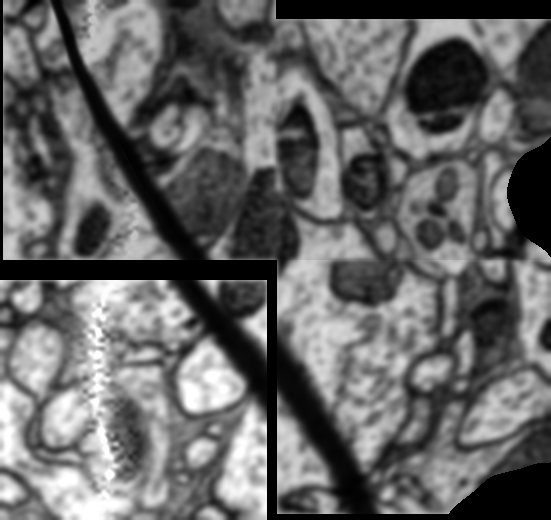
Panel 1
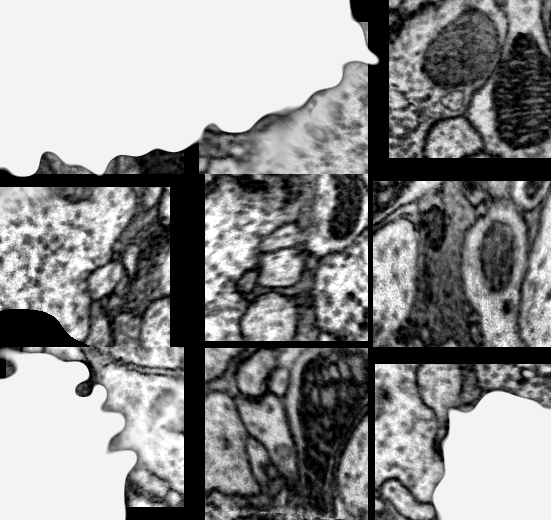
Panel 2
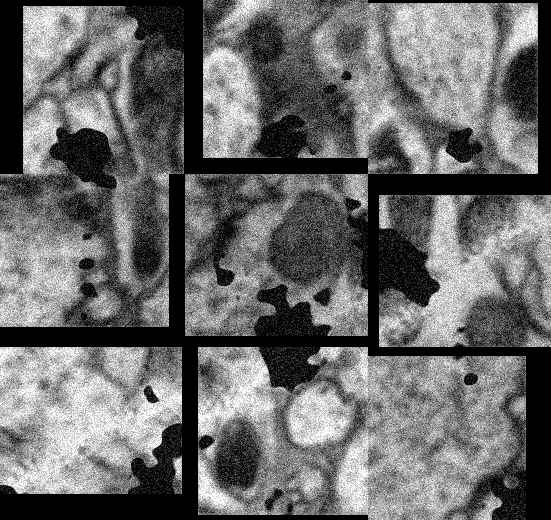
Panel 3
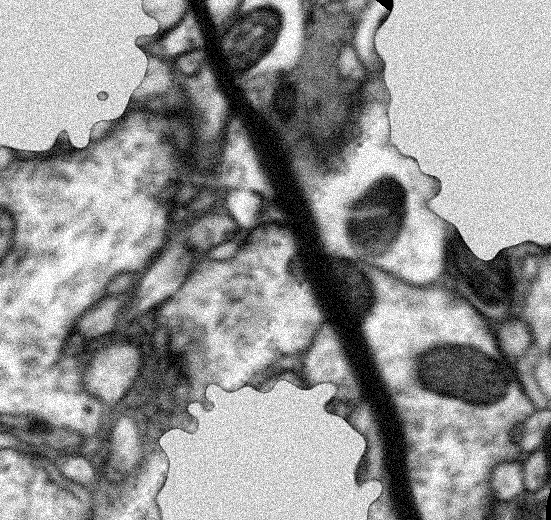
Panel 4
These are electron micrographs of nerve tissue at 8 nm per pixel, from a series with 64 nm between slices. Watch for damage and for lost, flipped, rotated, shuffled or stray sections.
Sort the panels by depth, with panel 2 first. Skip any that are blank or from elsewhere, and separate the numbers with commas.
2, 3, 1, 4

